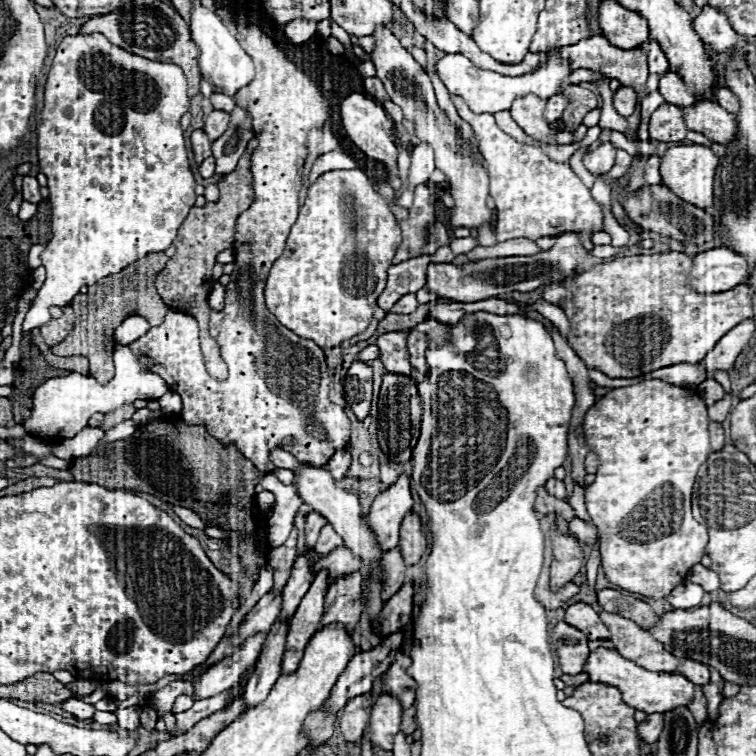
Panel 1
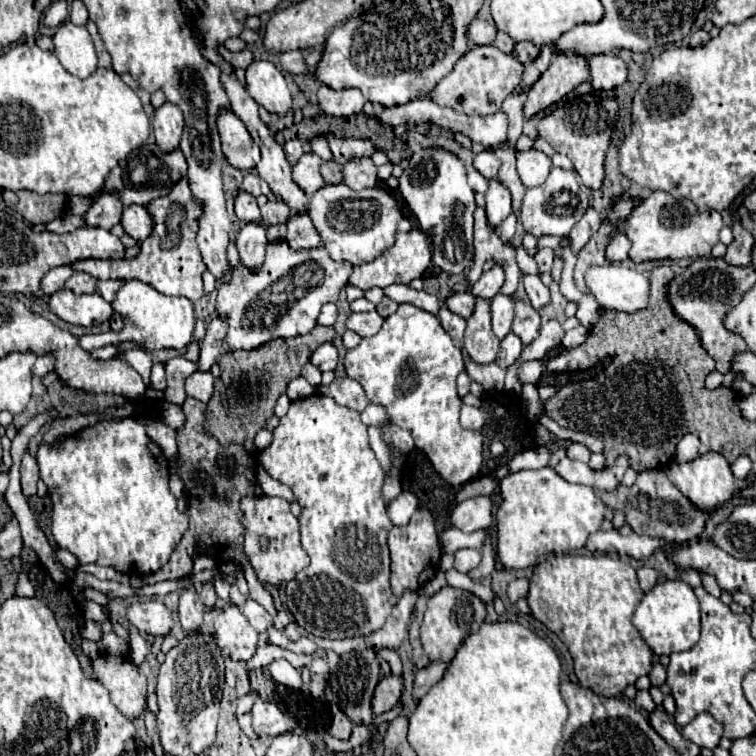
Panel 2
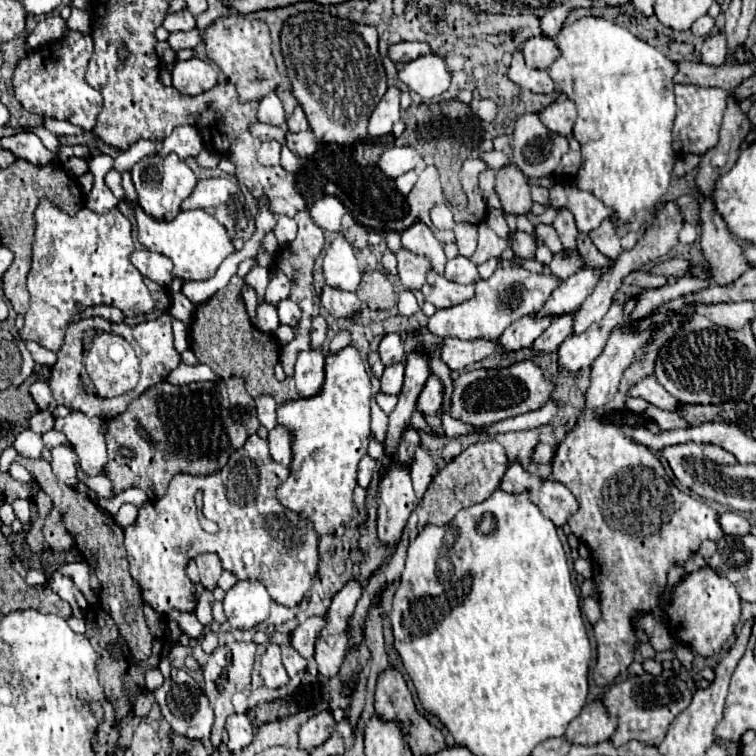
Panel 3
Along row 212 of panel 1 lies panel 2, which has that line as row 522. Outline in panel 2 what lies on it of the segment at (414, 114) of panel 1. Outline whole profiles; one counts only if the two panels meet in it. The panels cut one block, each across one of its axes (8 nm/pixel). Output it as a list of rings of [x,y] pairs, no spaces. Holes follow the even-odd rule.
[[[476,496],[460,502],[452,512],[452,524],[462,532],[476,532],[492,526],[492,500],[490,496]]]

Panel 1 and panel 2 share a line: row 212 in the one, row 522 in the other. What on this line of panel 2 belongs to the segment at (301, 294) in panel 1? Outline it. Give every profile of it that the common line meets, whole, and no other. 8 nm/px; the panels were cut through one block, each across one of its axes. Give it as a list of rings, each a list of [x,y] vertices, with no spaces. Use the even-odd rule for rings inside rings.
[[[312,394],[308,398],[294,400],[290,404],[288,414],[284,418],[280,418],[278,428],[272,430],[272,444],[260,452],[260,460],[262,460],[264,470],[274,480],[286,484],[294,492],[298,504],[302,506],[302,514],[298,518],[300,520],[300,542],[302,542],[304,552],[310,556],[310,564],[304,570],[308,582],[290,582],[288,588],[286,588],[286,596],[288,596],[286,606],[292,612],[294,620],[306,632],[310,632],[314,636],[320,636],[320,638],[354,638],[354,636],[368,636],[368,634],[376,632],[378,628],[382,628],[382,624],[386,622],[386,618],[388,618],[388,614],[392,610],[392,606],[388,602],[390,596],[392,596],[392,592],[390,592],[390,582],[388,582],[388,578],[390,578],[390,556],[388,556],[386,538],[388,538],[388,532],[390,532],[390,528],[394,524],[388,518],[388,506],[386,506],[384,496],[382,496],[382,484],[384,484],[384,478],[386,478],[386,472],[380,466],[380,462],[376,460],[376,456],[374,456],[374,452],[372,452],[372,448],[368,444],[368,432],[366,432],[366,426],[362,424],[362,420],[360,420],[360,412],[350,410],[346,406],[340,406],[330,396],[324,396],[324,394]]]

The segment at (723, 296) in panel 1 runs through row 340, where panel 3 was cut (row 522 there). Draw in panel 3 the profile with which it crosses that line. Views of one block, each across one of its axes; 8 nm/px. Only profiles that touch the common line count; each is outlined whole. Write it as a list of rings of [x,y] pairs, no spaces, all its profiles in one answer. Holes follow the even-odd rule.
[[[622,328],[614,330],[602,354],[594,360],[590,370],[590,386],[586,390],[586,406],[582,414],[578,416],[578,422],[574,428],[564,436],[564,440],[558,444],[554,460],[552,460],[552,480],[564,484],[580,502],[580,510],[570,516],[568,524],[582,542],[586,542],[592,550],[592,564],[594,564],[594,582],[600,594],[600,608],[602,618],[594,626],[594,640],[596,640],[596,670],[594,670],[594,682],[598,686],[608,686],[620,672],[626,672],[630,666],[632,652],[638,646],[634,638],[634,616],[638,612],[648,612],[658,606],[658,596],[662,588],[666,586],[666,574],[672,568],[672,564],[684,564],[692,552],[698,550],[698,546],[704,540],[720,540],[722,528],[718,528],[718,512],[710,508],[704,500],[690,498],[688,494],[680,492],[678,488],[672,488],[668,482],[668,474],[664,466],[660,464],[658,456],[634,442],[620,426],[602,421],[598,415],[598,408],[614,398],[618,392],[620,378],[624,370],[632,364],[632,360],[642,352],[642,346],[646,340],[650,340],[652,332],[622,332]]]

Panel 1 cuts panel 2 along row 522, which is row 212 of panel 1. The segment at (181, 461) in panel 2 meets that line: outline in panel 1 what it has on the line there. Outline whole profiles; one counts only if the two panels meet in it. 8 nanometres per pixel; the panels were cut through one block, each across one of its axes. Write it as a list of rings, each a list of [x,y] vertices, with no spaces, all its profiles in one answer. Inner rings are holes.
[[[252,138],[248,142],[246,152],[242,154],[238,166],[224,176],[224,180],[218,184],[220,188],[220,200],[218,202],[208,202],[202,208],[192,208],[190,214],[186,216],[186,220],[182,222],[178,236],[174,240],[176,246],[176,254],[168,260],[166,268],[156,276],[156,288],[158,294],[162,296],[162,300],[180,312],[186,312],[190,316],[194,316],[200,324],[200,342],[204,355],[204,361],[209,374],[217,380],[225,380],[227,378],[227,366],[222,360],[219,352],[218,344],[208,335],[208,318],[210,318],[210,306],[208,306],[208,294],[212,290],[212,268],[216,264],[216,256],[226,250],[232,248],[234,242],[234,226],[236,226],[236,218],[250,208],[252,200],[254,200],[254,192],[252,192],[252,174],[250,174],[250,156],[252,152],[258,148],[258,140]]]

